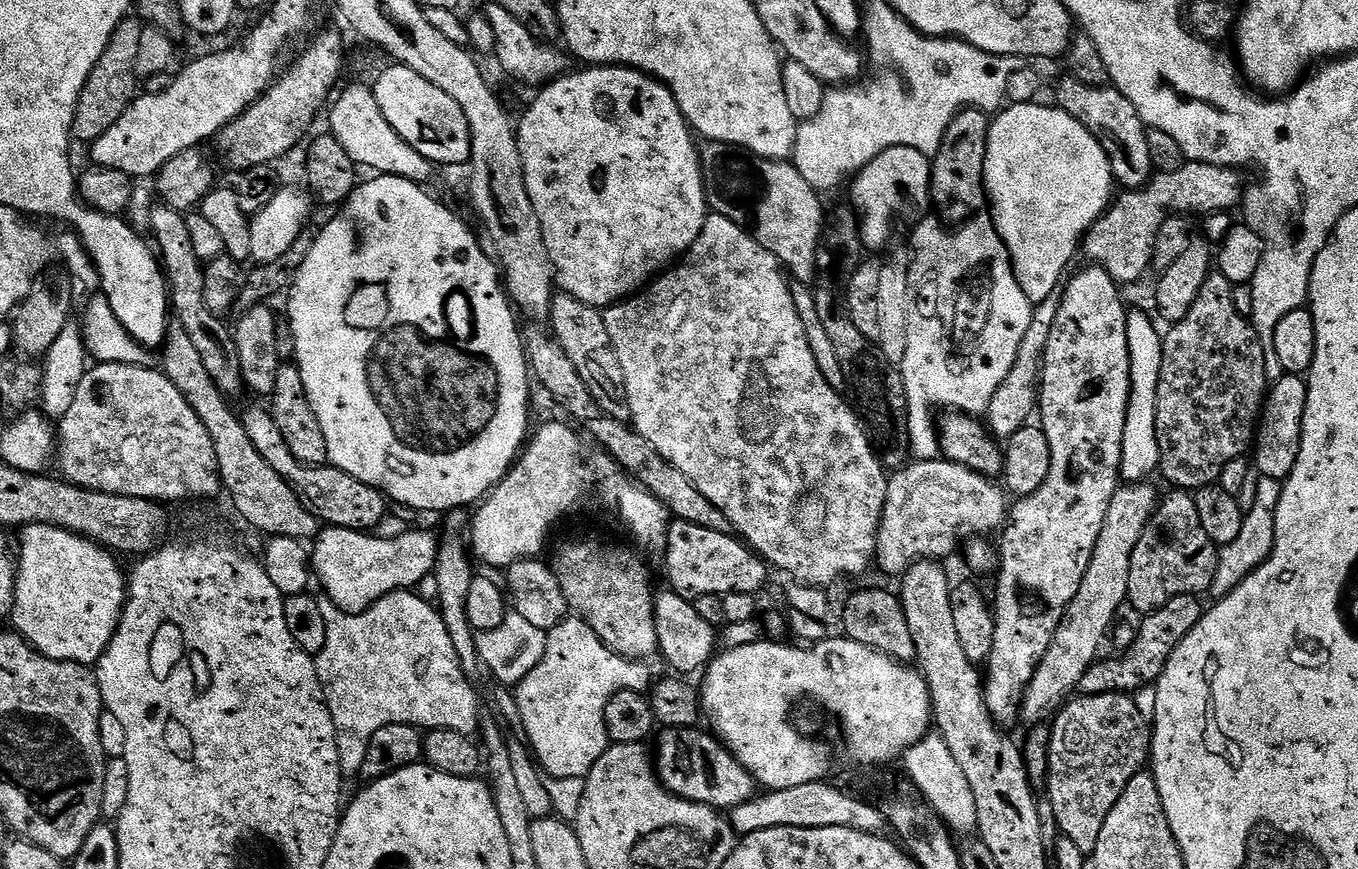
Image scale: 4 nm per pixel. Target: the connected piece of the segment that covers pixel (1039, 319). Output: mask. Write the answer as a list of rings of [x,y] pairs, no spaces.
[[[1056,291],[1045,301],[1035,305],[1032,309],[1030,330],[1026,330],[1026,338],[1022,338],[1022,346],[1018,346],[1018,354],[1010,374],[1001,380],[990,406],[986,409],[986,427],[997,441],[1007,442],[1018,429],[1033,419],[1038,408],[1038,385],[1042,379],[1042,361],[1046,342],[1050,338],[1050,326],[1054,326],[1054,318],[1058,314],[1060,292]]]

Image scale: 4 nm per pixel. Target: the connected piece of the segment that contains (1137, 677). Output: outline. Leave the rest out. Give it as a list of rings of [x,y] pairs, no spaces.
[[[1179,596],[1166,602],[1166,606],[1162,606],[1157,612],[1145,615],[1141,619],[1144,621],[1138,624],[1134,642],[1127,645],[1121,651],[1124,653],[1114,657],[1113,660],[1097,659],[1096,663],[1090,666],[1090,670],[1086,670],[1079,691],[1086,696],[1103,692],[1135,694],[1144,685],[1155,685],[1170,654],[1174,654],[1182,638],[1186,638],[1186,634],[1190,634],[1190,630],[1194,630],[1194,626],[1198,626],[1198,622],[1204,616],[1205,605],[1200,605],[1198,601],[1196,596]]]

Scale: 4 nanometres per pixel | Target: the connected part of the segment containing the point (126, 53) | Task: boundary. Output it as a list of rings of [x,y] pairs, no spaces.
[[[125,18],[114,30],[102,58],[98,58],[80,95],[72,123],[72,134],[77,141],[80,139],[91,142],[102,138],[102,134],[106,134],[106,130],[110,130],[110,126],[114,126],[114,122],[122,118],[122,114],[136,99],[138,77],[134,62],[138,59],[138,46],[142,46],[145,27],[144,21],[139,18]]]

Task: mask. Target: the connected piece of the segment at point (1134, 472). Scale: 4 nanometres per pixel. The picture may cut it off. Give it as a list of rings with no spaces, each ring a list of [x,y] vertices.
[[[1128,312],[1126,318],[1126,350],[1130,350],[1130,398],[1126,406],[1126,426],[1122,429],[1122,462],[1120,463],[1120,478],[1124,484],[1138,484],[1149,479],[1151,472],[1155,473],[1160,466],[1160,451],[1158,450],[1158,382],[1162,378],[1162,350],[1164,349],[1164,337],[1161,329],[1156,329],[1157,321],[1147,316],[1144,312]]]

